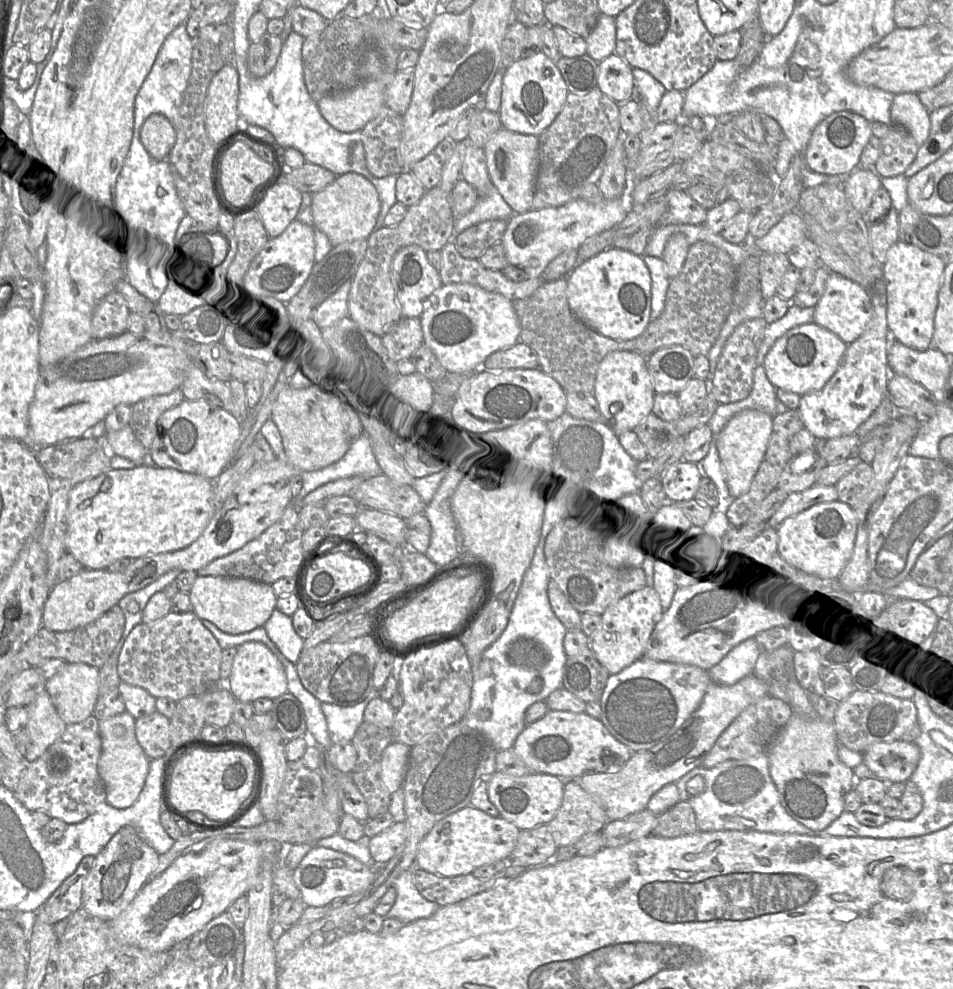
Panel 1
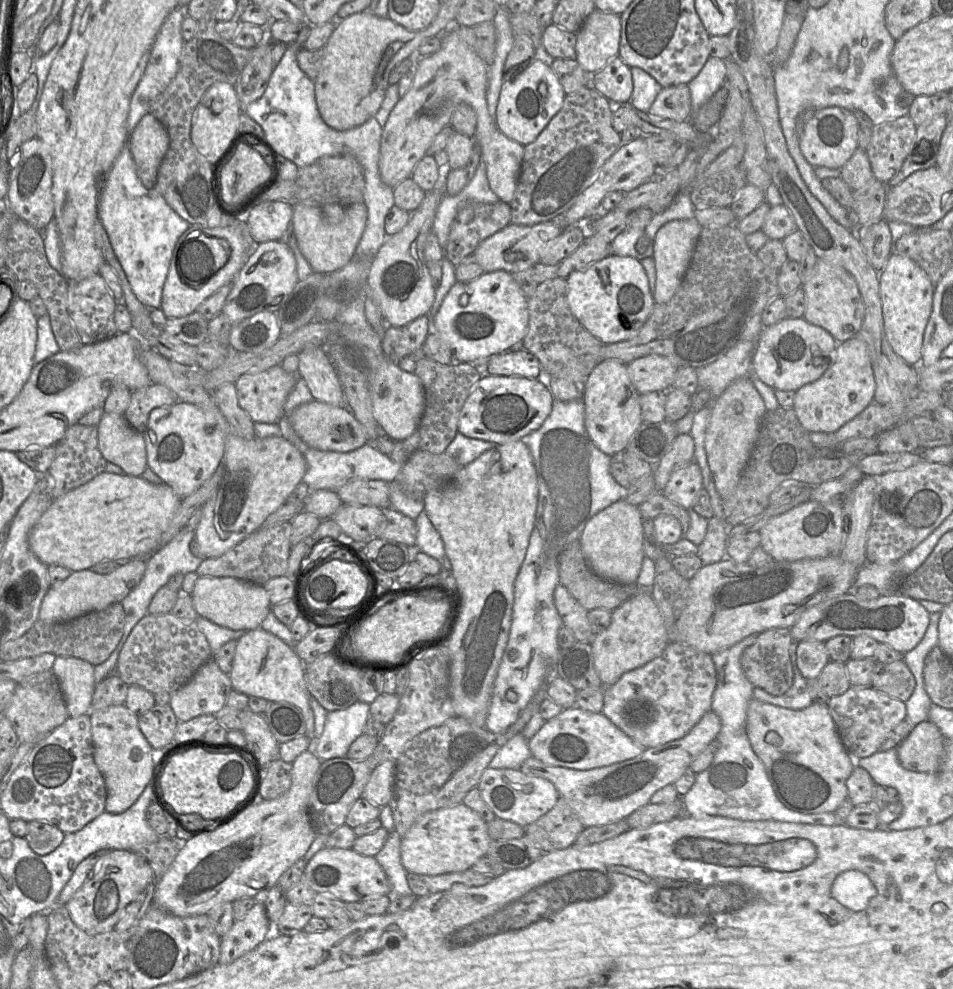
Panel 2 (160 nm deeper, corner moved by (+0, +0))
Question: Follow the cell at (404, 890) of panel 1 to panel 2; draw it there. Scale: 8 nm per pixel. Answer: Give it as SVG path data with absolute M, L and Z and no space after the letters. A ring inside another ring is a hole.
M390 831L385 844L375 856L390 883L390 900L394 897L414 895L407 881L408 872L401 862L401 836Z

